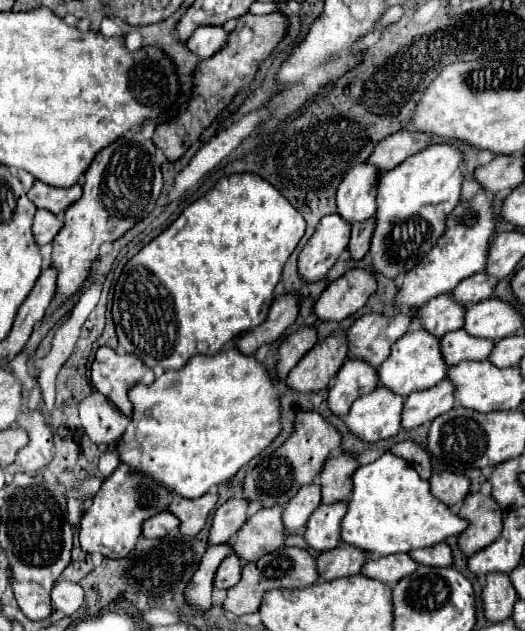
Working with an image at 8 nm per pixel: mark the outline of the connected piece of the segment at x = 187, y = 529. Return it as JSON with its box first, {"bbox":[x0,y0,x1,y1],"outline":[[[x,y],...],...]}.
{"bbox":[167,492,219,536],"outline":[[[209,492],[209,494],[195,498],[195,500],[185,500],[185,498],[173,496],[167,510],[179,518],[179,534],[181,536],[195,536],[203,528],[203,524],[207,522],[209,512],[217,504],[217,498],[219,496],[215,492]]]}

